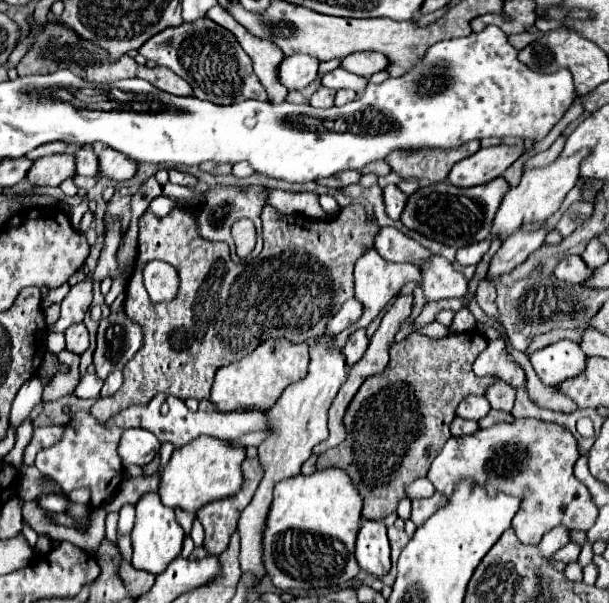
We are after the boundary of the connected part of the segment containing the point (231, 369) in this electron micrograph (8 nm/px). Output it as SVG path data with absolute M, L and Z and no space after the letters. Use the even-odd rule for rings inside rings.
M286 339L266 341L256 351L252 351L248 357L232 365L226 365L216 373L210 401L220 413L230 413L238 409L266 411L278 401L278 397L282 395L284 387L288 387L288 383L296 383L304 379L304 375L308 373L308 363L310 363L310 355L308 355L306 343L292 345Z

